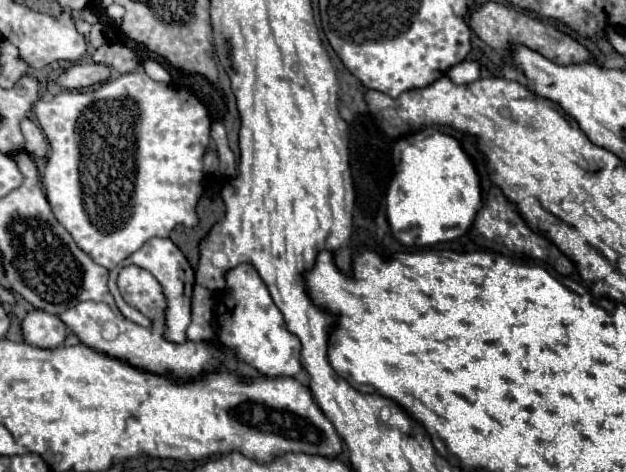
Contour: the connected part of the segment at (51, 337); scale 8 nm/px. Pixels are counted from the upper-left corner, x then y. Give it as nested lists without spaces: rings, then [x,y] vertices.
[[[34,309],[22,321],[22,337],[28,345],[52,349],[64,343],[66,325],[56,315]]]

